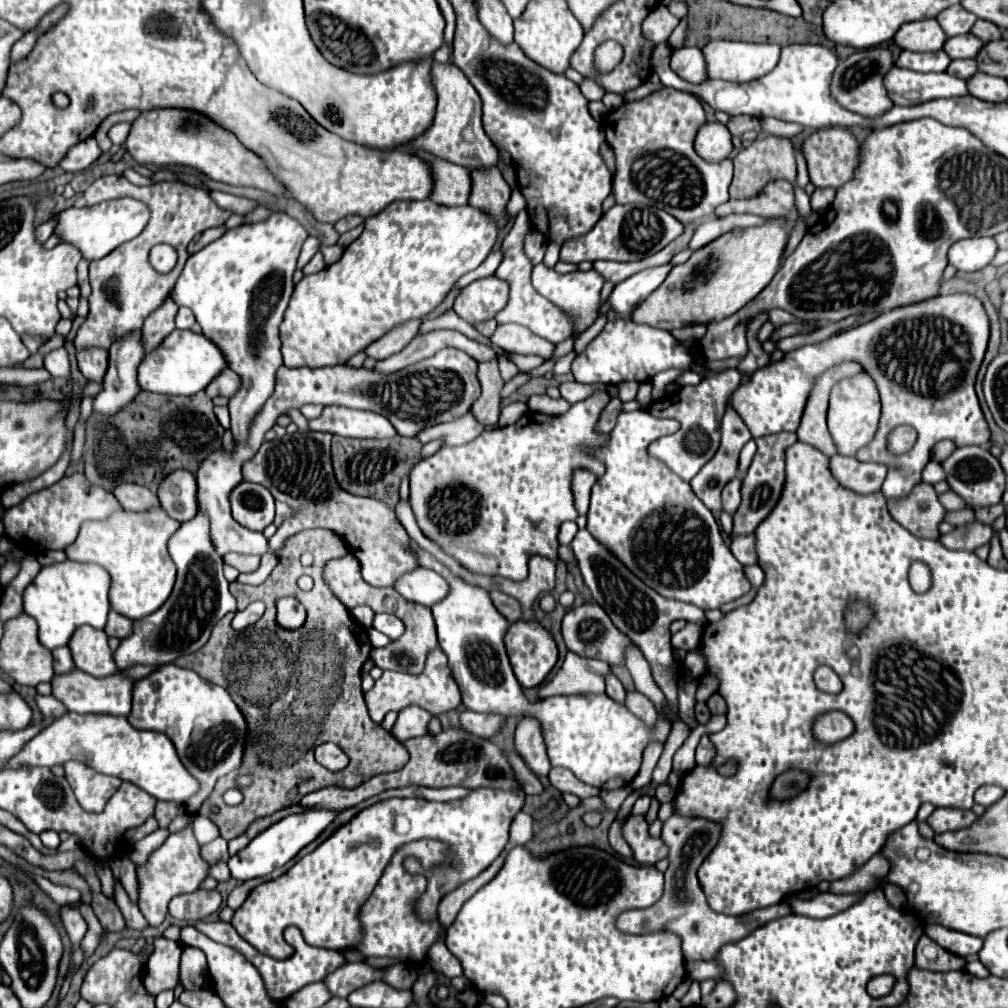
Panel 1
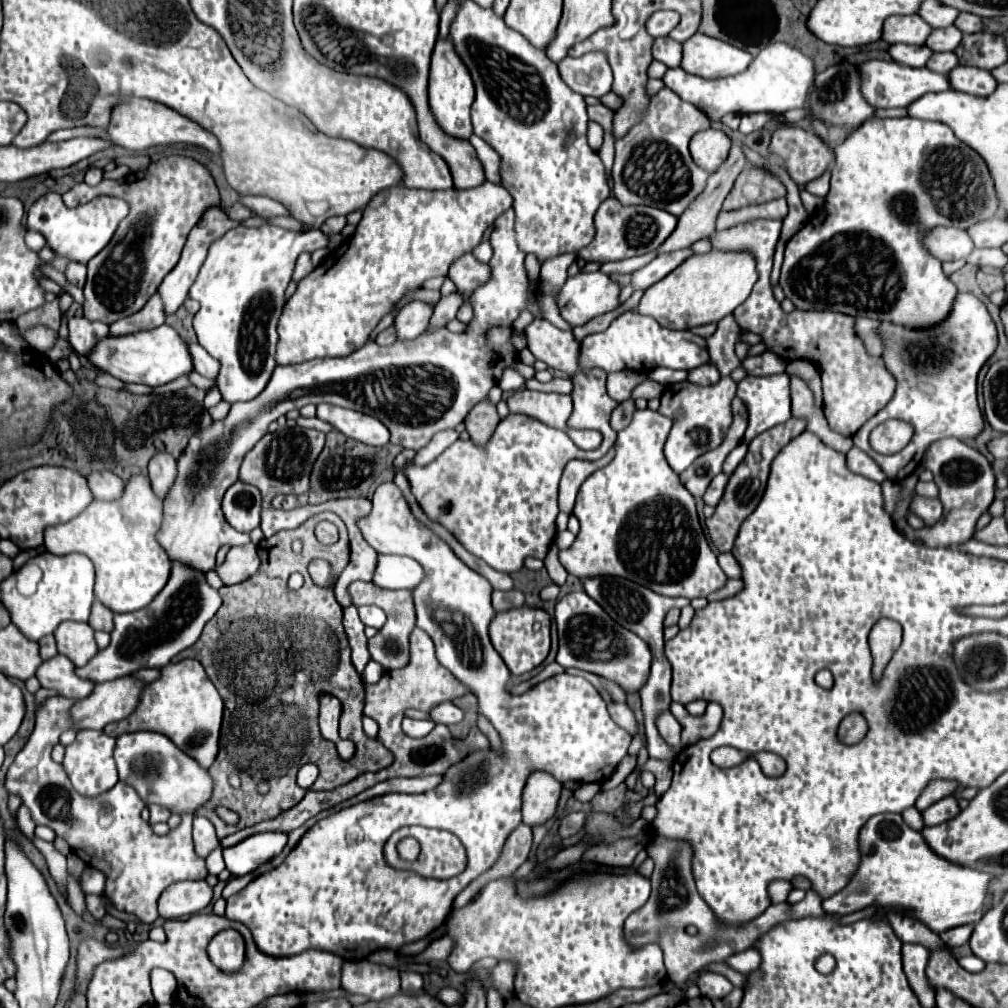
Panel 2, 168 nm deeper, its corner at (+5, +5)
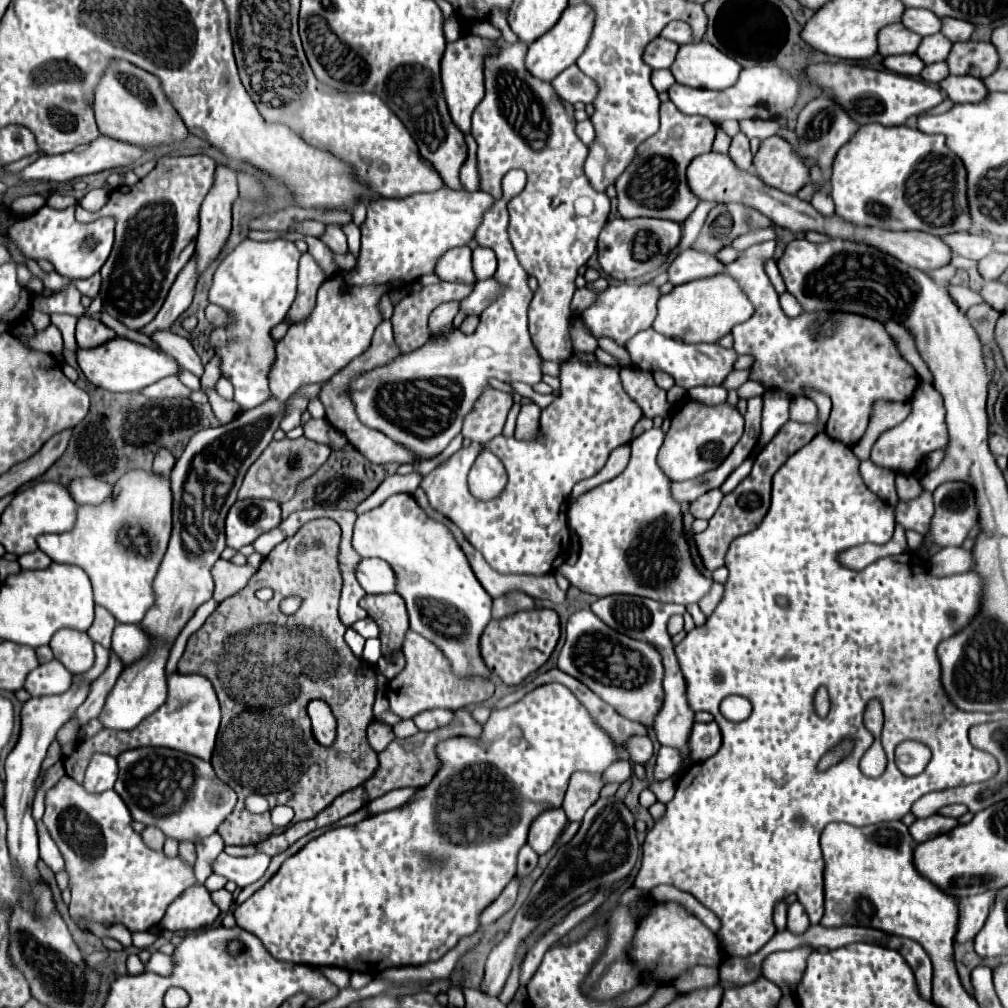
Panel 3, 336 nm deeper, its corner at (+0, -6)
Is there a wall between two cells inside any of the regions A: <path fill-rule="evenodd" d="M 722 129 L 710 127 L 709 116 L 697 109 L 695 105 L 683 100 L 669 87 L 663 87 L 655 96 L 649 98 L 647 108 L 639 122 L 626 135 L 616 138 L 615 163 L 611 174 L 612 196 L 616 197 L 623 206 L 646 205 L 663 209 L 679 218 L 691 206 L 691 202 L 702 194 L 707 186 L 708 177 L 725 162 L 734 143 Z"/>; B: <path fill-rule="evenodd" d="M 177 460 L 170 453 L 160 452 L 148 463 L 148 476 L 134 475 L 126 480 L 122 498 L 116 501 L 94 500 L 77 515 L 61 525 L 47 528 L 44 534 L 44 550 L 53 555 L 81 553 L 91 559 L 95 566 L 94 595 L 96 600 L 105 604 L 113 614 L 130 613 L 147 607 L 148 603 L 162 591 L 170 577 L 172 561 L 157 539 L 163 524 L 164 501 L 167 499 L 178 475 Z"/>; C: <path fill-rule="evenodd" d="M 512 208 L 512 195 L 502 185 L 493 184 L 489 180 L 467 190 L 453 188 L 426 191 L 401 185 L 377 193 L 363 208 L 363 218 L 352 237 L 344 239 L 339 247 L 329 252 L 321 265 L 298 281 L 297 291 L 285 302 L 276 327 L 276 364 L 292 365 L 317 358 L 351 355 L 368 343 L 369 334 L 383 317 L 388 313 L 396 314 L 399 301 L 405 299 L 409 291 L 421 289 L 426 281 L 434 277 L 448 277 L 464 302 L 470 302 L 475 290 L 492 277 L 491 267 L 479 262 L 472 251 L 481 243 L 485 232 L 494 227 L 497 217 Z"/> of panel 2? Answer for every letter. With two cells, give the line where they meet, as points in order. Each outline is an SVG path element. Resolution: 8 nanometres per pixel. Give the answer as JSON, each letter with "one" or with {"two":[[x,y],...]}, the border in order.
{"A":{"two":[[709,127],[698,131],[688,142],[690,156],[709,174]]},"B":{"two":[[148,476],[150,487],[163,501]]},"C":{"two":[[471,253],[468,252],[457,258],[450,265],[447,276]]}}

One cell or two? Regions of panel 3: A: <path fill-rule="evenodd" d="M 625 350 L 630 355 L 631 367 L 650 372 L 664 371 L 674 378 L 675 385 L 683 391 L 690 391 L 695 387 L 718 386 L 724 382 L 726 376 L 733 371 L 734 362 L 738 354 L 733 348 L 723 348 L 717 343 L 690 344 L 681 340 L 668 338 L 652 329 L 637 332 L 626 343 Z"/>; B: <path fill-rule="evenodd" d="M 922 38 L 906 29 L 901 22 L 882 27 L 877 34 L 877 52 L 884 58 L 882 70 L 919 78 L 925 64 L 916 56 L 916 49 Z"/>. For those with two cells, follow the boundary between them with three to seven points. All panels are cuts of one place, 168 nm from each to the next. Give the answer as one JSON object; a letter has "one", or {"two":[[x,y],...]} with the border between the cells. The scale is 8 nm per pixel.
{"A":"one","B":{"two":[[915,53],[892,54],[884,58]]}}

